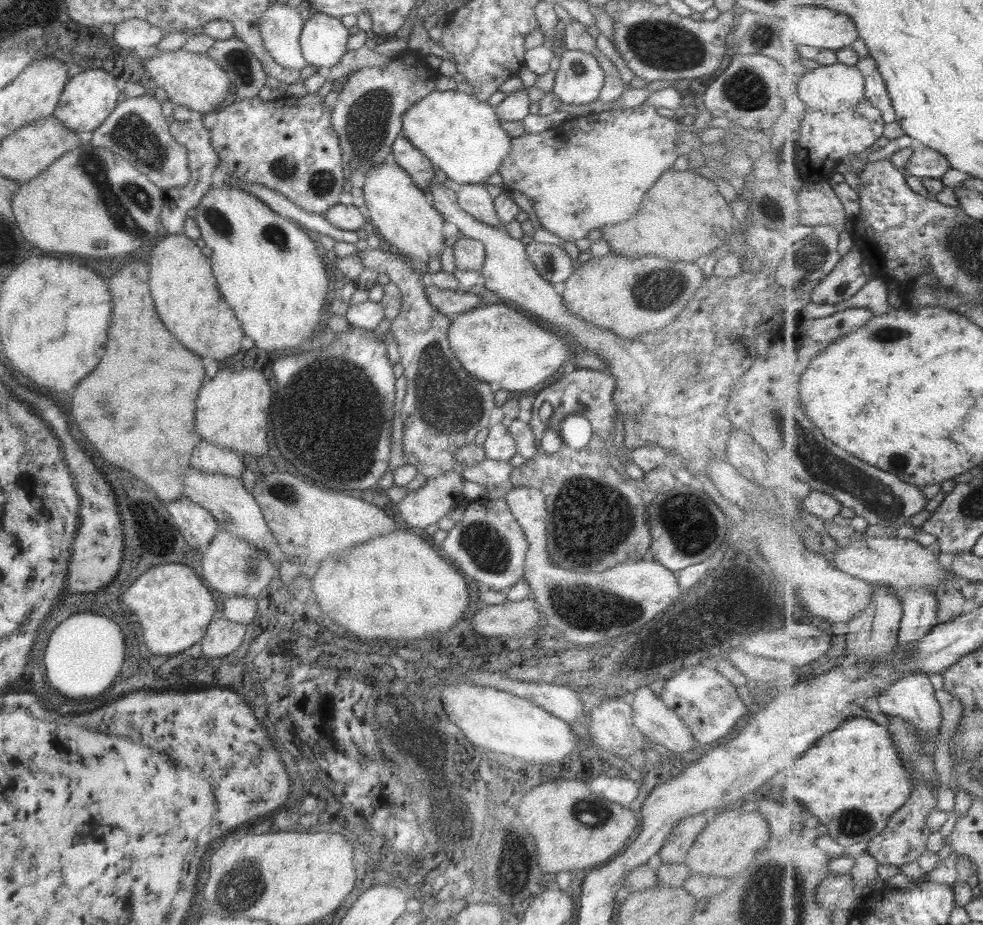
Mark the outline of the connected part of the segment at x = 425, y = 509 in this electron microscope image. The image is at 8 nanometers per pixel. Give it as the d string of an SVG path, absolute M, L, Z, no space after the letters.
M452 470L426 479L425 484L415 491L407 491L396 503L406 528L422 532L425 526L436 525L444 514L448 514L453 502L461 498L463 481L461 475Z

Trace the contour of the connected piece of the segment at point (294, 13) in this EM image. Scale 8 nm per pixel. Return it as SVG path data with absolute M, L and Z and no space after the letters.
M276 2L262 12L259 20L258 33L267 56L289 70L306 66L298 43L304 22L297 8Z

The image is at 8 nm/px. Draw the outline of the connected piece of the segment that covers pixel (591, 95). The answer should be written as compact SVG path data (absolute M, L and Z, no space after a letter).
M565 51L555 71L553 93L562 104L584 105L597 98L604 72L597 58L580 51Z

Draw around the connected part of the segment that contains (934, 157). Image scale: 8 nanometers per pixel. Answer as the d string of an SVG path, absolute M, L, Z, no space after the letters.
M918 143L909 162L904 166L903 172L918 177L919 180L925 178L942 180L949 169L951 169L951 163L944 154Z

